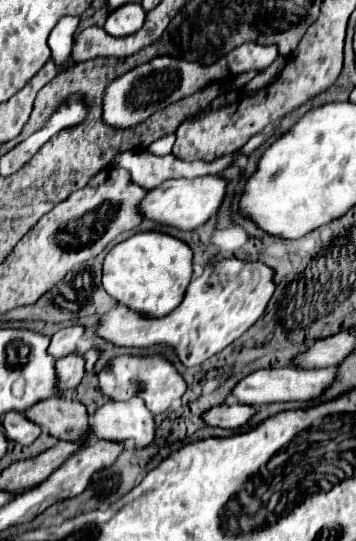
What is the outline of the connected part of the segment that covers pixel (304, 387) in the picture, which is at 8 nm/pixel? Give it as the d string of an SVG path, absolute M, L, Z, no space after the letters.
M270 368L270 370L256 370L242 378L230 396L234 396L240 404L248 406L260 406L260 404L270 404L270 402L288 402L288 400L312 400L320 396L334 380L336 368L320 368L320 370L302 370L302 368Z

